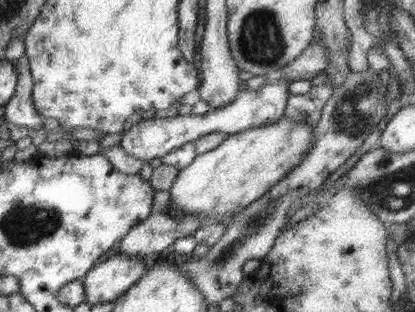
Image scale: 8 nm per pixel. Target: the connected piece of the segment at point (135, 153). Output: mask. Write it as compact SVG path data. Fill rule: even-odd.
M281 79L278 81L267 81L259 90L249 91L241 89L237 97L229 104L211 108L206 114L188 114L176 115L172 118L146 118L139 123L135 123L127 130L127 133L122 134L122 140L119 145L129 155L148 162L155 157L163 157L170 151L181 147L189 142L197 141L203 135L211 133L225 133L225 135L236 134L241 131L260 128L269 124L278 122L284 117L287 107L287 99L289 93L289 82Z

